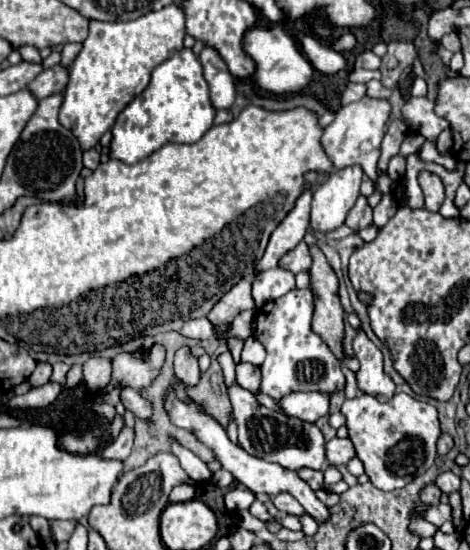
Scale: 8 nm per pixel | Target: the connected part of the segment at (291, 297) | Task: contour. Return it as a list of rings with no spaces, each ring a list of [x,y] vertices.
[[[294,289],[256,311],[254,337],[266,349],[266,361],[260,365],[260,391],[272,399],[280,399],[292,391],[318,391],[332,395],[346,385],[340,361],[332,355],[332,351],[328,351],[328,345],[310,327],[312,311],[314,301],[310,289]]]

